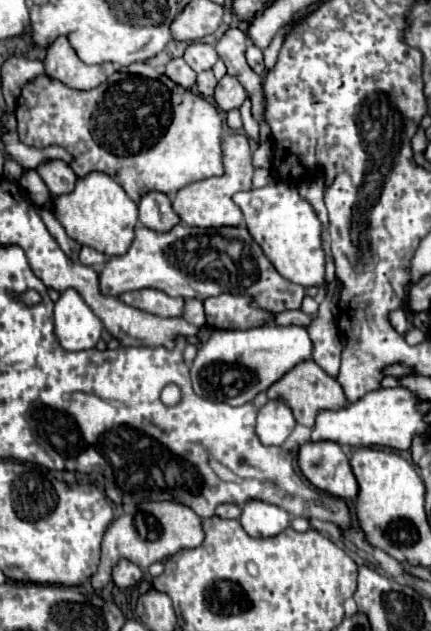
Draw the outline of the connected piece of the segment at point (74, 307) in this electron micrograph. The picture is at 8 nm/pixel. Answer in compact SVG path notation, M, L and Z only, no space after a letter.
M68 288L54 308L54 330L60 346L68 352L94 348L102 336L102 322L82 296Z

